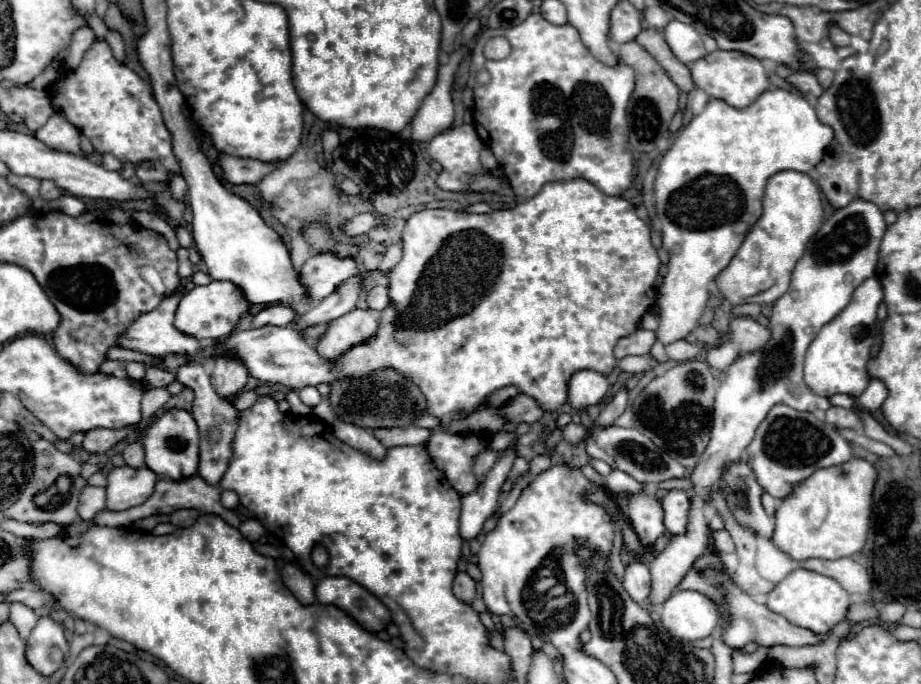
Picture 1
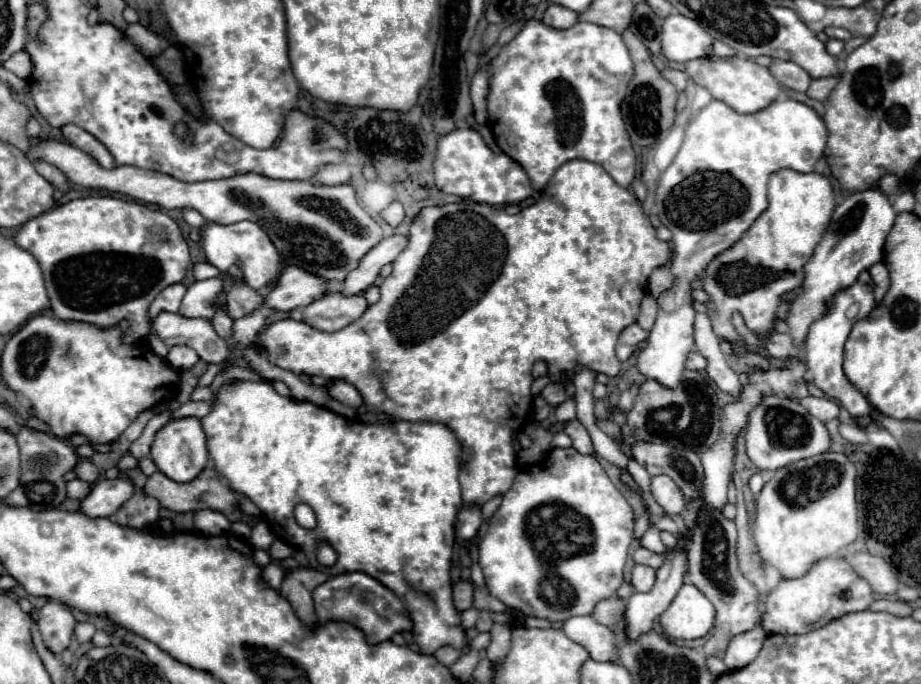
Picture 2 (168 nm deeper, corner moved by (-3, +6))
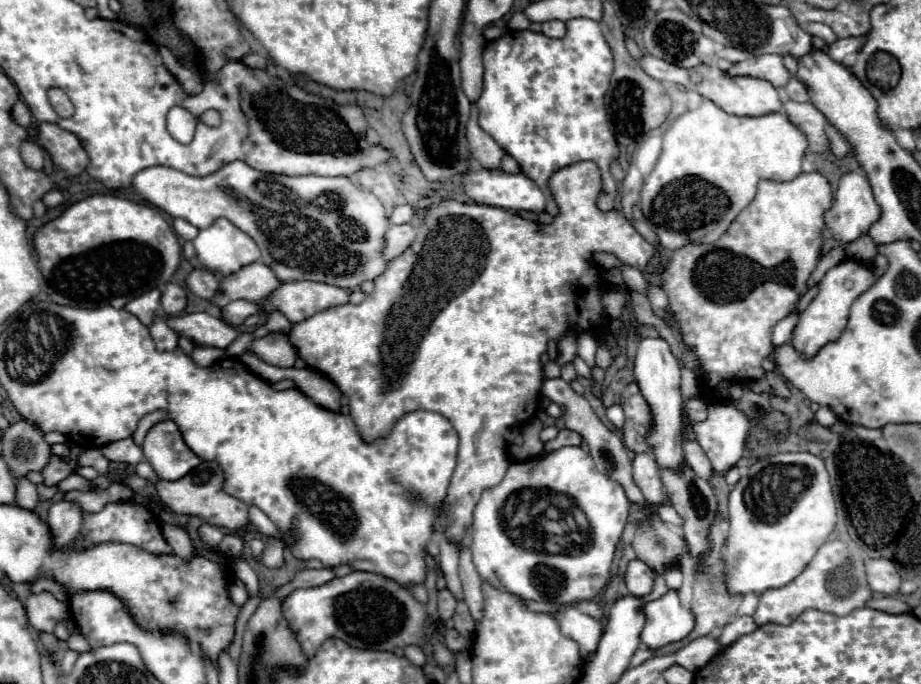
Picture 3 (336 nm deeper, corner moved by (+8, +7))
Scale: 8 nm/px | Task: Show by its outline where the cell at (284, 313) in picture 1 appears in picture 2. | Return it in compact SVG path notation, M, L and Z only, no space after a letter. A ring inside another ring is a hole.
M233 280L225 296L227 296L227 314L231 318L247 316L247 312L259 308L259 292L249 288L243 280Z

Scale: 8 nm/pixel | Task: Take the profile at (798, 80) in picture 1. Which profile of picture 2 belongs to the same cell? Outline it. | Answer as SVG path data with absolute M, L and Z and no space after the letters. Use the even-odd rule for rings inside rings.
M773 60L773 64L769 66L769 72L785 88L791 88L795 92L805 92L809 88L809 84L811 84L811 78L807 76L807 72L803 72L803 68L799 68L791 60Z

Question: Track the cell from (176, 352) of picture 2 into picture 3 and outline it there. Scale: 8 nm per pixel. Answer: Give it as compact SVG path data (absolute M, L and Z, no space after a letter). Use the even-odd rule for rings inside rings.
M158 315L150 327L150 335L158 351L172 351L178 347L178 335L166 325L166 317Z

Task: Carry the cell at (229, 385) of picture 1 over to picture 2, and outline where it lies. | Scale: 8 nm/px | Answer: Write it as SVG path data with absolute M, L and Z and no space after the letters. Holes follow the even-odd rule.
M261 308L259 310L253 310L251 314L247 314L243 318L233 320L233 336L227 338L229 346L231 344L245 346L245 344L255 342L257 334L265 328L265 324L267 324L267 312L261 310Z

